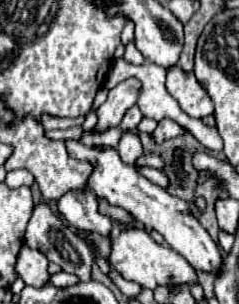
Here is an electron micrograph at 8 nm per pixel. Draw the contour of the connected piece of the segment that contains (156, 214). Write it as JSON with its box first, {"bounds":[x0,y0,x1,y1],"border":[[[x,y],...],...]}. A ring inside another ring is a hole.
{"bounds":[64,139,222,273],"border":[[[66,139],[64,143],[68,149],[68,155],[72,155],[74,159],[92,163],[94,169],[92,169],[92,175],[88,177],[88,187],[94,189],[94,193],[98,197],[106,199],[108,203],[112,203],[116,207],[124,207],[124,211],[128,211],[146,229],[156,229],[166,239],[166,243],[174,251],[178,251],[192,267],[202,269],[202,271],[212,271],[212,273],[220,271],[220,265],[222,265],[220,249],[210,239],[208,231],[196,221],[196,217],[192,215],[186,201],[168,195],[162,187],[158,187],[158,185],[150,183],[146,177],[142,177],[134,167],[124,165],[120,161],[116,149],[86,147],[74,139]]]}

